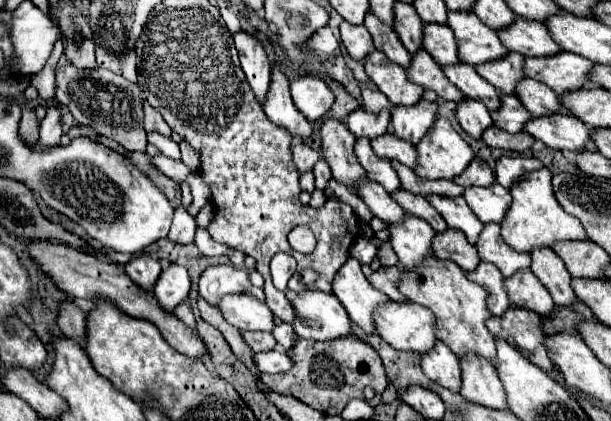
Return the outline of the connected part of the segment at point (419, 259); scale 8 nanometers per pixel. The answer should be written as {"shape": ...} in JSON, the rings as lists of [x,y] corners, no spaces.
{"shape":[[[410,217],[402,225],[390,227],[390,245],[398,255],[398,263],[404,271],[414,271],[432,253],[432,241],[436,233],[430,225],[418,217]]]}

